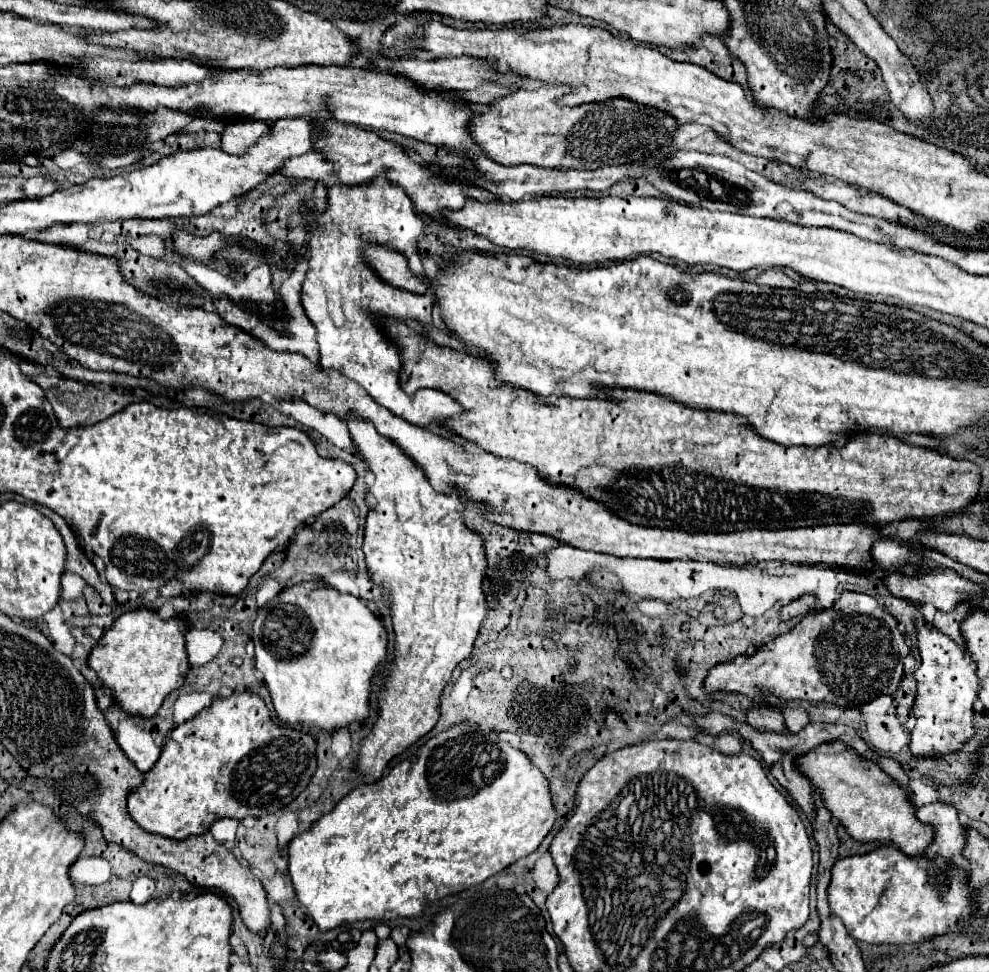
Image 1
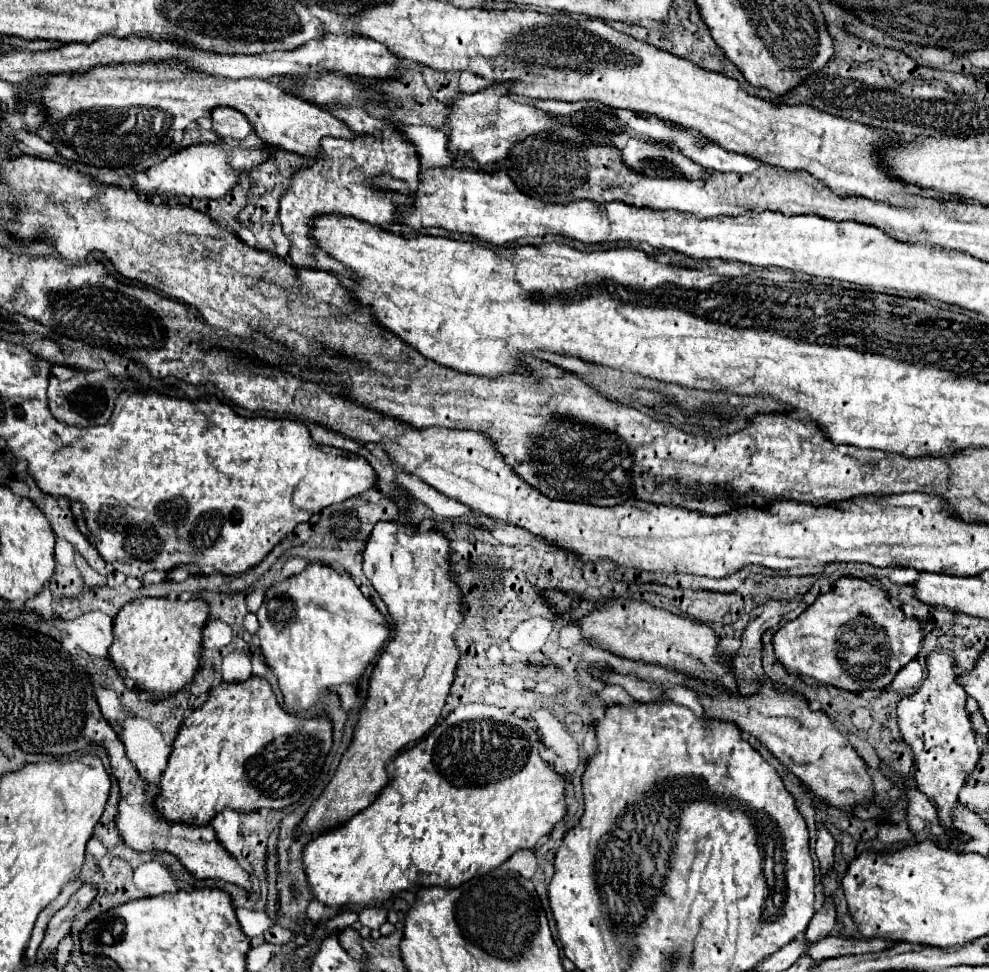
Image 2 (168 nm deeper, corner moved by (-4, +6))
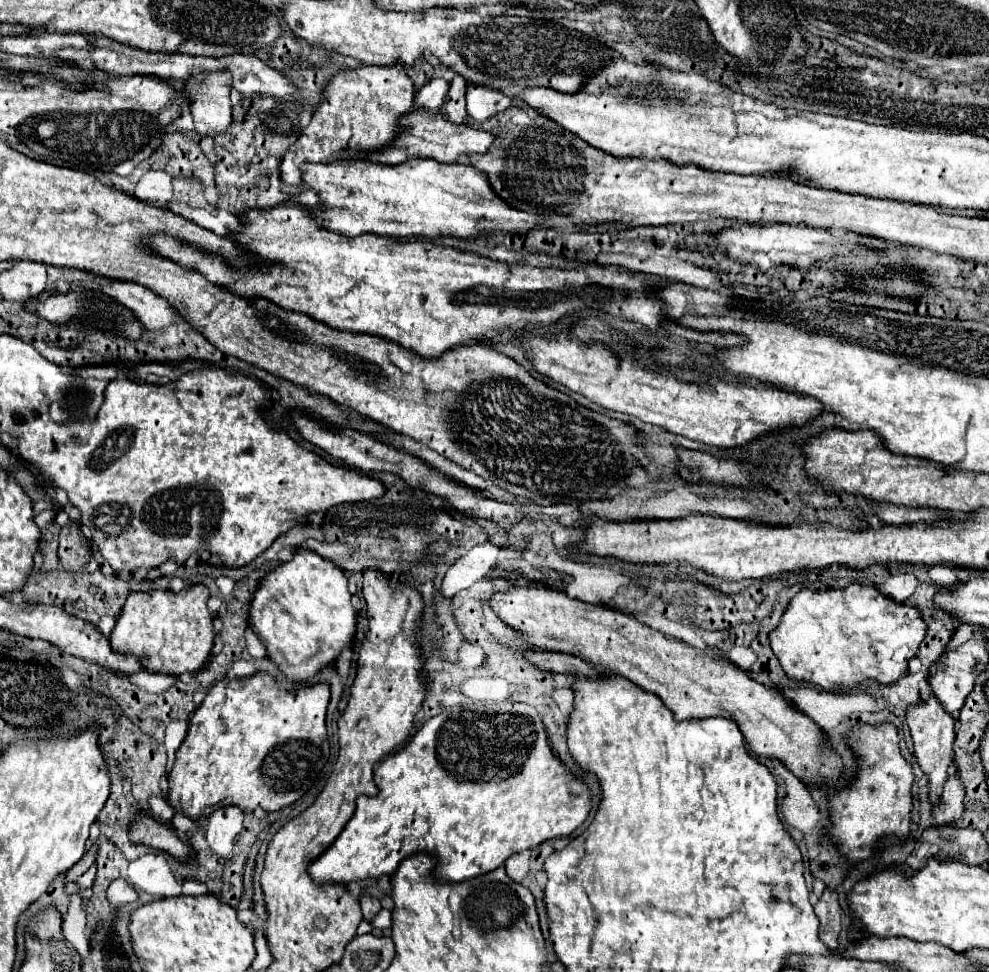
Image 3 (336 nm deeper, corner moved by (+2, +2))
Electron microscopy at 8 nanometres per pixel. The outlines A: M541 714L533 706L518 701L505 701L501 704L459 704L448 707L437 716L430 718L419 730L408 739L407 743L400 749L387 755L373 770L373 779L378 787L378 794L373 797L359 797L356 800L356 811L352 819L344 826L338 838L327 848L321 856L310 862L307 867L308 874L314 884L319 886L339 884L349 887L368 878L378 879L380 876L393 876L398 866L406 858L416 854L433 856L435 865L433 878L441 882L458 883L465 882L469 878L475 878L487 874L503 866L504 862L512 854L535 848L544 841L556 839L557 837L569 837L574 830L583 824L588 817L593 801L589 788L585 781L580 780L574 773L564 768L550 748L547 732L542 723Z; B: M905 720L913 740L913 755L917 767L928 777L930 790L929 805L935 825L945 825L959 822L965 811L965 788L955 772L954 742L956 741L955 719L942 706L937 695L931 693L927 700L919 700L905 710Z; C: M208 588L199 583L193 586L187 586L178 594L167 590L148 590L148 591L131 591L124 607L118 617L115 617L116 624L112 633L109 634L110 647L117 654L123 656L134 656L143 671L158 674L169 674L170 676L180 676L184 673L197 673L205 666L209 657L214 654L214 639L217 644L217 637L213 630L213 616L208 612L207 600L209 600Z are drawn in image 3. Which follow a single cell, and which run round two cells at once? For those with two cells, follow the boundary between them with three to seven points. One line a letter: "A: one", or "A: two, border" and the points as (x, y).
A: one
B: two, border (954, 773), (944, 782), (938, 803), (931, 807)
C: one

